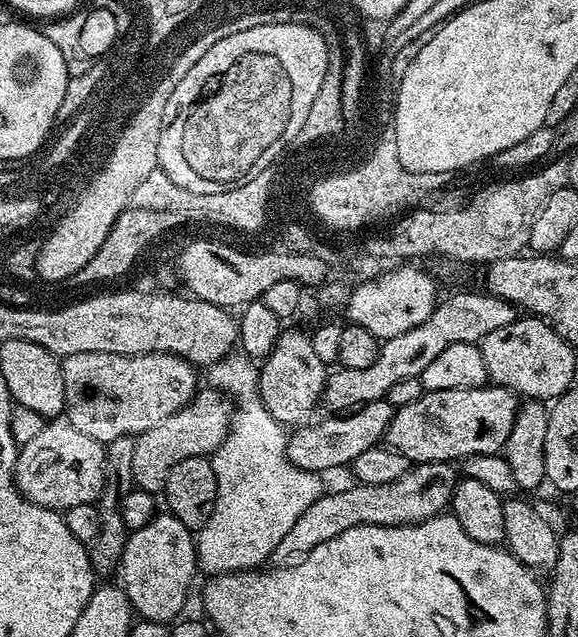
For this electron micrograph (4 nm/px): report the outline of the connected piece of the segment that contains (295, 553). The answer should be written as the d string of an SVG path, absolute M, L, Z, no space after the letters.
M419 462L416 463L406 474L399 476L399 480L391 480L391 484L379 484L378 486L362 486L360 484L352 484L346 490L337 490L334 494L329 492L322 493L319 500L315 500L315 504L311 504L311 508L307 508L307 512L303 512L303 516L299 516L299 520L295 520L295 524L287 531L287 536L283 536L283 540L279 540L279 545L276 546L275 552L271 552L268 560L268 565L273 568L284 568L293 566L301 561L304 555L309 554L319 544L323 544L327 540L331 540L335 536L339 536L339 532L347 532L347 528L355 528L356 526L410 526L416 522L422 522L428 518L434 518L436 514L446 513L450 509L453 501L453 493L459 481L458 471L455 469L453 462Z

